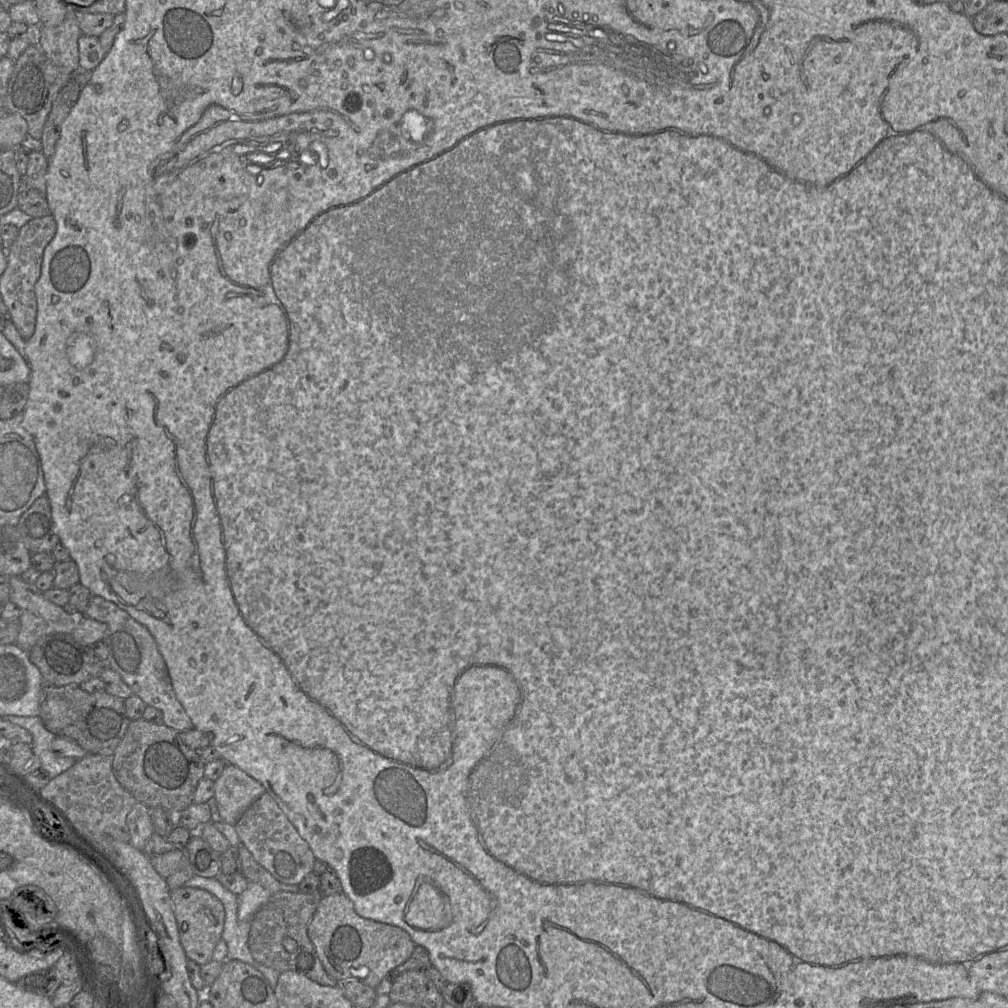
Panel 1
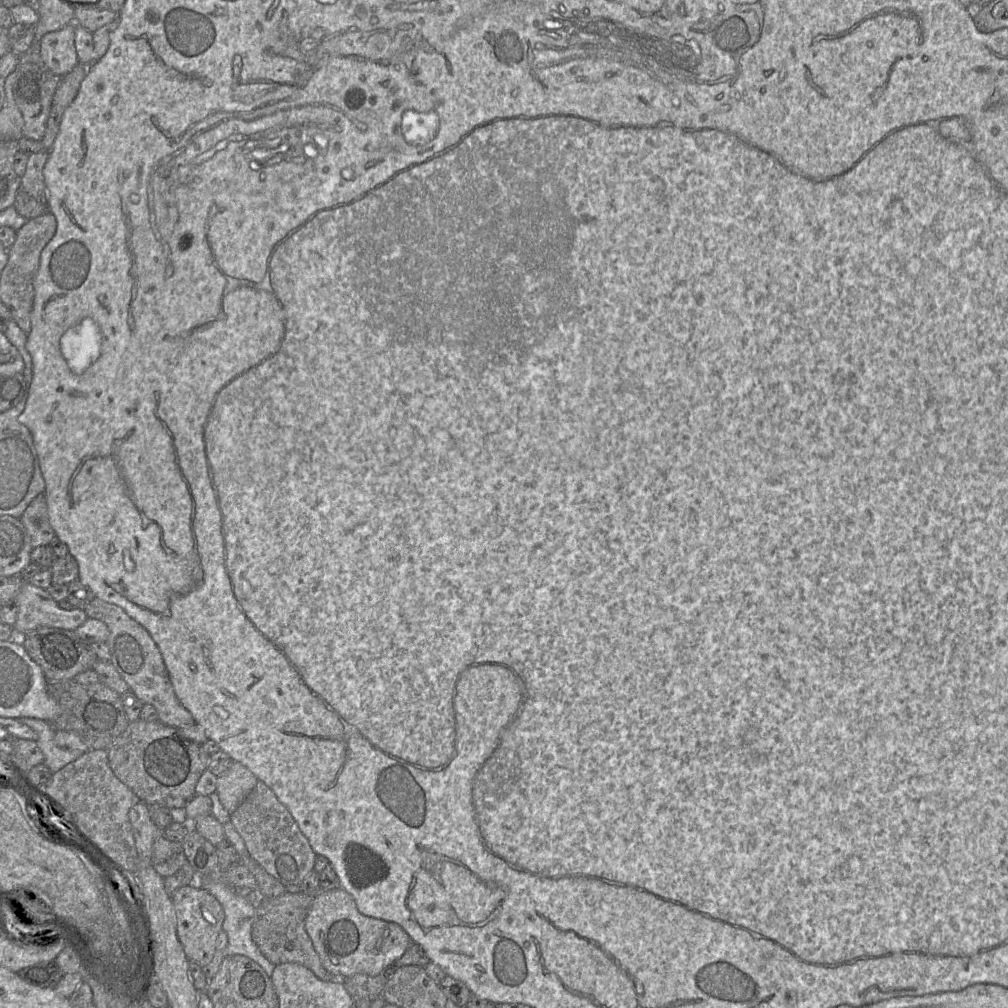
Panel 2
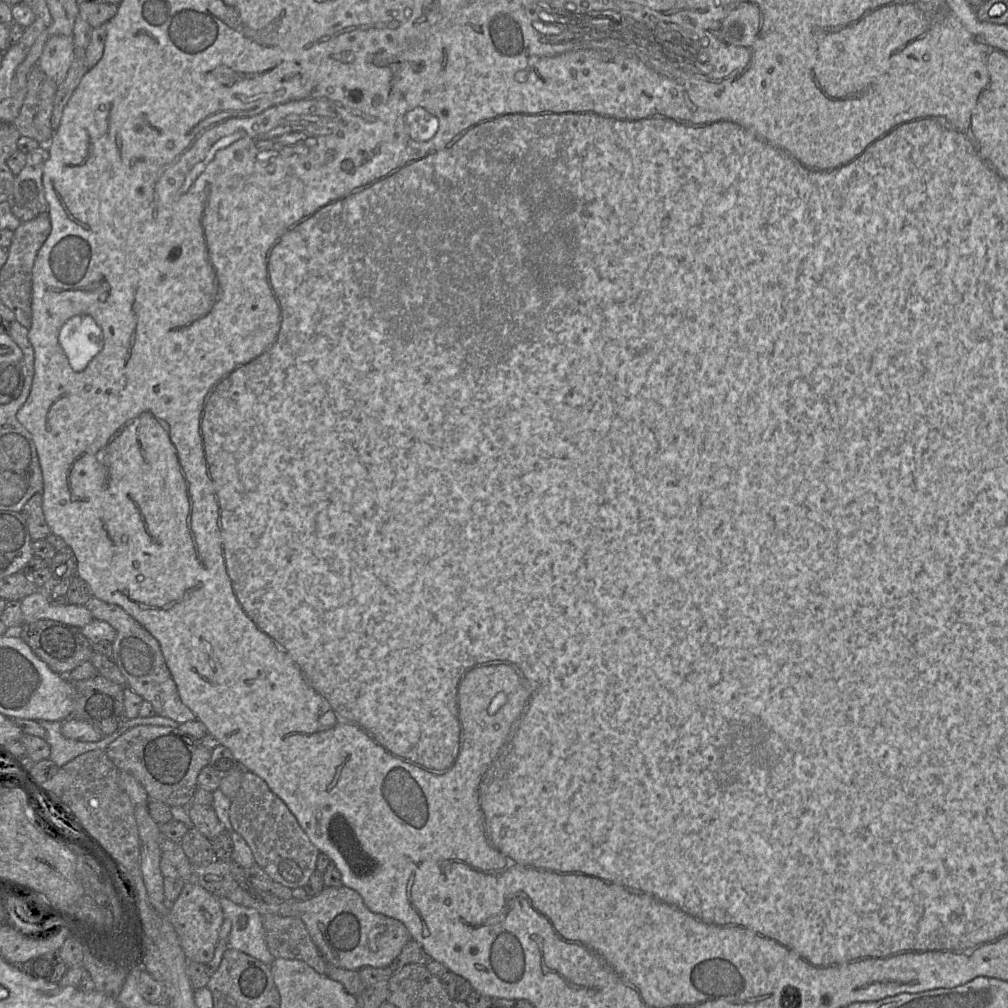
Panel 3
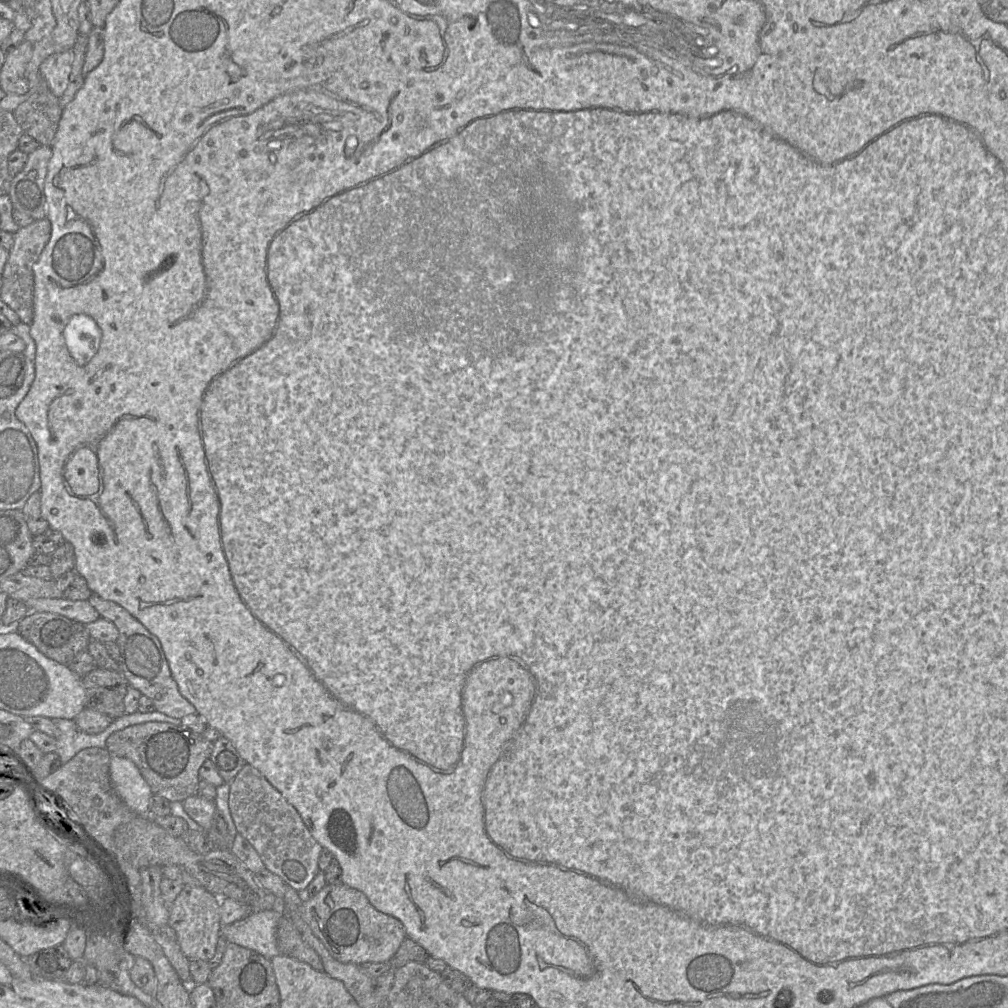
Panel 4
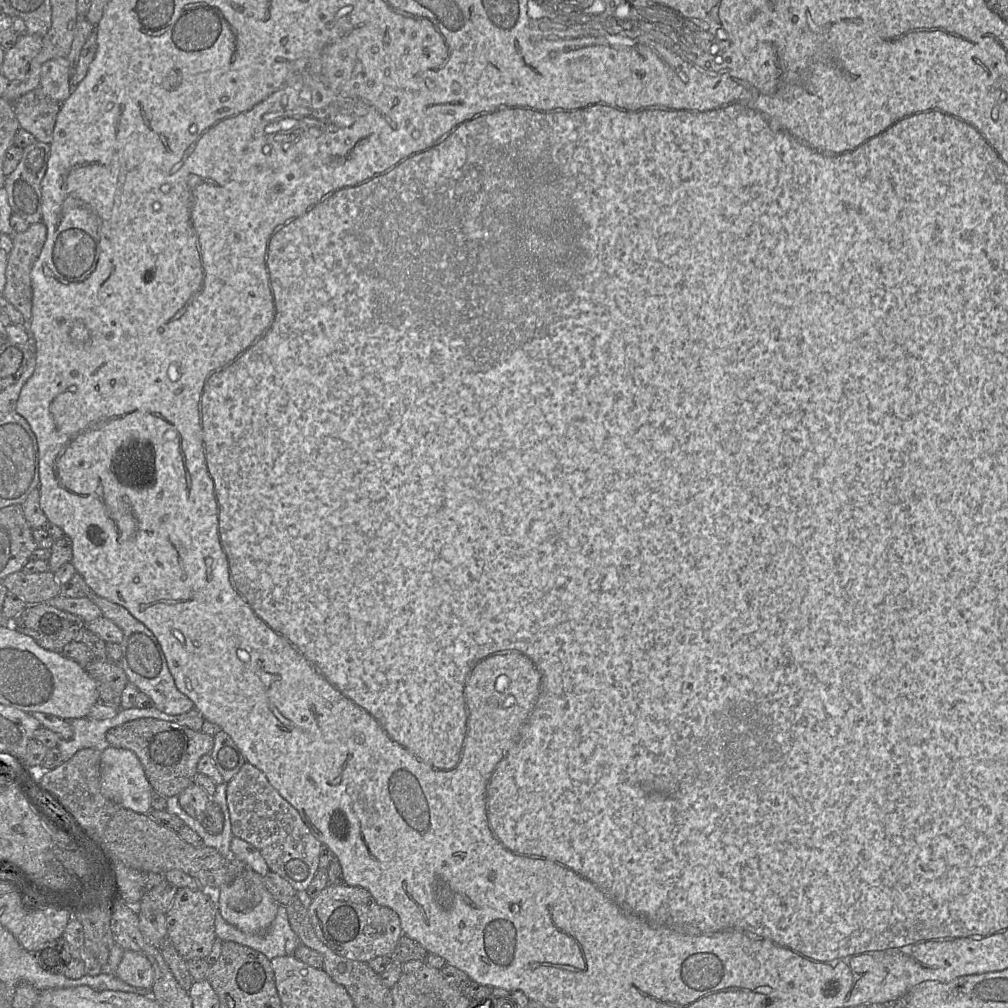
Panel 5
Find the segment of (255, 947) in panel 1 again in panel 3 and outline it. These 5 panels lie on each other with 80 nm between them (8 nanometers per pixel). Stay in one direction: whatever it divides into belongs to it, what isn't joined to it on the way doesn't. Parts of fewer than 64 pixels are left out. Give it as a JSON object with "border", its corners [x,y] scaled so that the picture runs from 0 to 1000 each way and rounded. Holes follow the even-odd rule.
{"border":[[[262,907],[260,917],[267,944],[273,951],[295,951],[323,967],[324,954],[296,910]]]}

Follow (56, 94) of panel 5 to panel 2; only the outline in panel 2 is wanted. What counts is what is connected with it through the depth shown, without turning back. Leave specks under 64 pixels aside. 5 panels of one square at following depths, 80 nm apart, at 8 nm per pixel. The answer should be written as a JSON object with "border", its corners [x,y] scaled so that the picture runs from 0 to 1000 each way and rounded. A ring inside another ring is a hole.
{"border":[[[75,23],[45,34],[38,43],[41,58],[55,74],[64,75],[78,63],[74,47]]]}

